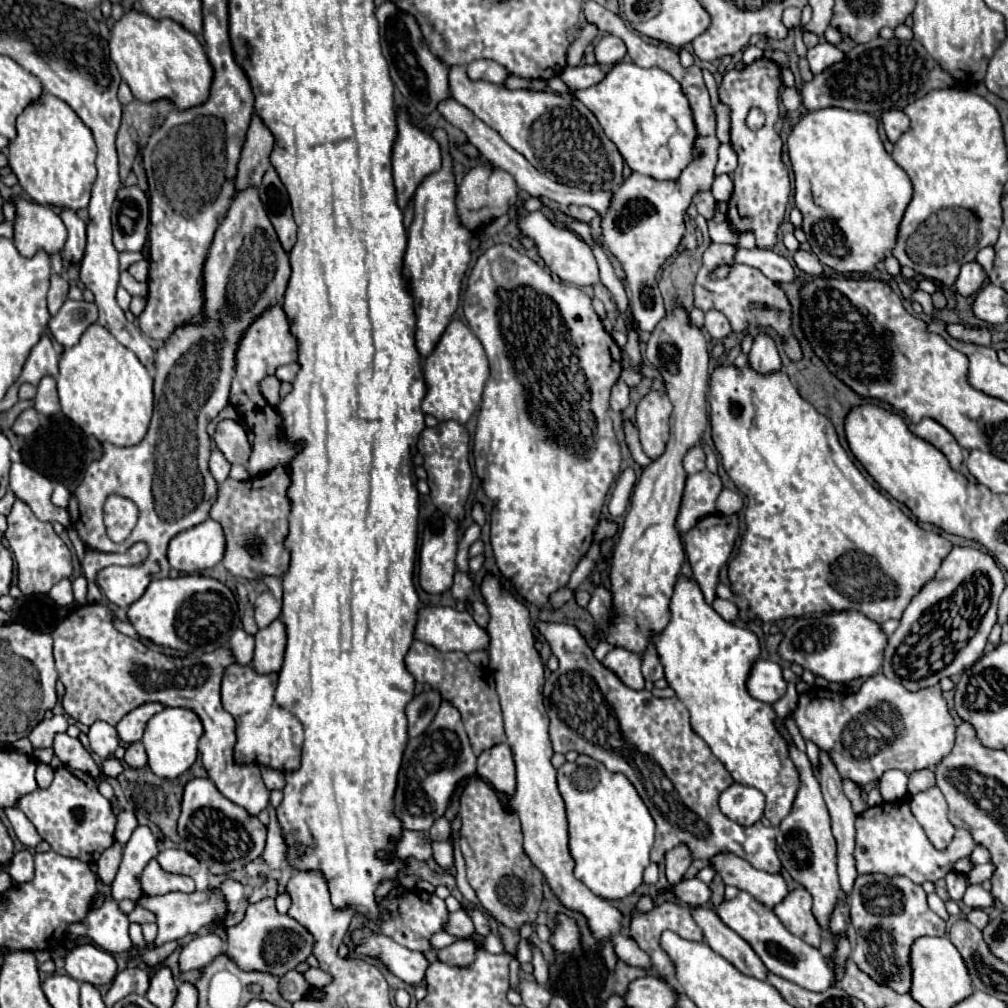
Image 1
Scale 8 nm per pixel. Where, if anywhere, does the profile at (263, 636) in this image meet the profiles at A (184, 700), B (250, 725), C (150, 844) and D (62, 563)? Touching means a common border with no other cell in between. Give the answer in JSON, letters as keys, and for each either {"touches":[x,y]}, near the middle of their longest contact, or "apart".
{"A":"apart","B":{"touches":[262,673]},"C":"apart","D":"apart"}

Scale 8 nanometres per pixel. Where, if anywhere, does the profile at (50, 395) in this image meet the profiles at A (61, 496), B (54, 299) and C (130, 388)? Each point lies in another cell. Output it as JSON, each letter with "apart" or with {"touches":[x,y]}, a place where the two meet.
{"A":"apart","B":"apart","C":{"touches":[57,395]}}

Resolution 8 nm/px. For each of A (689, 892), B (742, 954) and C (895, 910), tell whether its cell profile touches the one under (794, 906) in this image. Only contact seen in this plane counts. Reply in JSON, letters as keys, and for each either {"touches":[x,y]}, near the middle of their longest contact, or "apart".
{"A":"apart","B":"apart","C":"apart"}

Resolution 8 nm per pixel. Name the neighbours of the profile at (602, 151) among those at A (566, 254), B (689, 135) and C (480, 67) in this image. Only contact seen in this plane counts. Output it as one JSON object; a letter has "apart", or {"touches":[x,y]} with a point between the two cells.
{"A":"apart","B":{"touches":[602,128]},"C":{"touches":[482,79]}}

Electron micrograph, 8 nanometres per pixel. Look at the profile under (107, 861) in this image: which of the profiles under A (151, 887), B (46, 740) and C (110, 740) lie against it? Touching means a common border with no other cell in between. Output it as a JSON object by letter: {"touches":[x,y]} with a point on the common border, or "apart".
{"A":"apart","B":"apart","C":"apart"}

